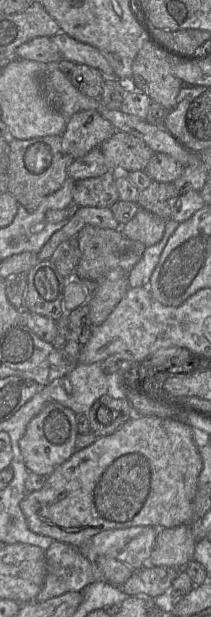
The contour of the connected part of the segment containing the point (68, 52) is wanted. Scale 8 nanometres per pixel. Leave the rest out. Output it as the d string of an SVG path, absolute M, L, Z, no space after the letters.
M63 31L52 36L51 40L56 45L61 59L96 68L105 77L115 77L109 62L93 46L79 42Z

